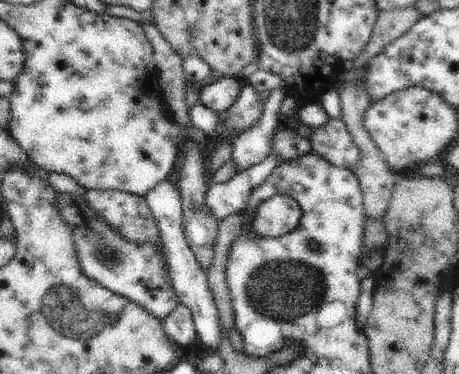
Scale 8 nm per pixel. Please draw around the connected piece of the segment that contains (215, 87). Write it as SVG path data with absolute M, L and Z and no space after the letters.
M225 77L200 87L199 101L215 113L226 112L240 96L244 82L237 77Z

